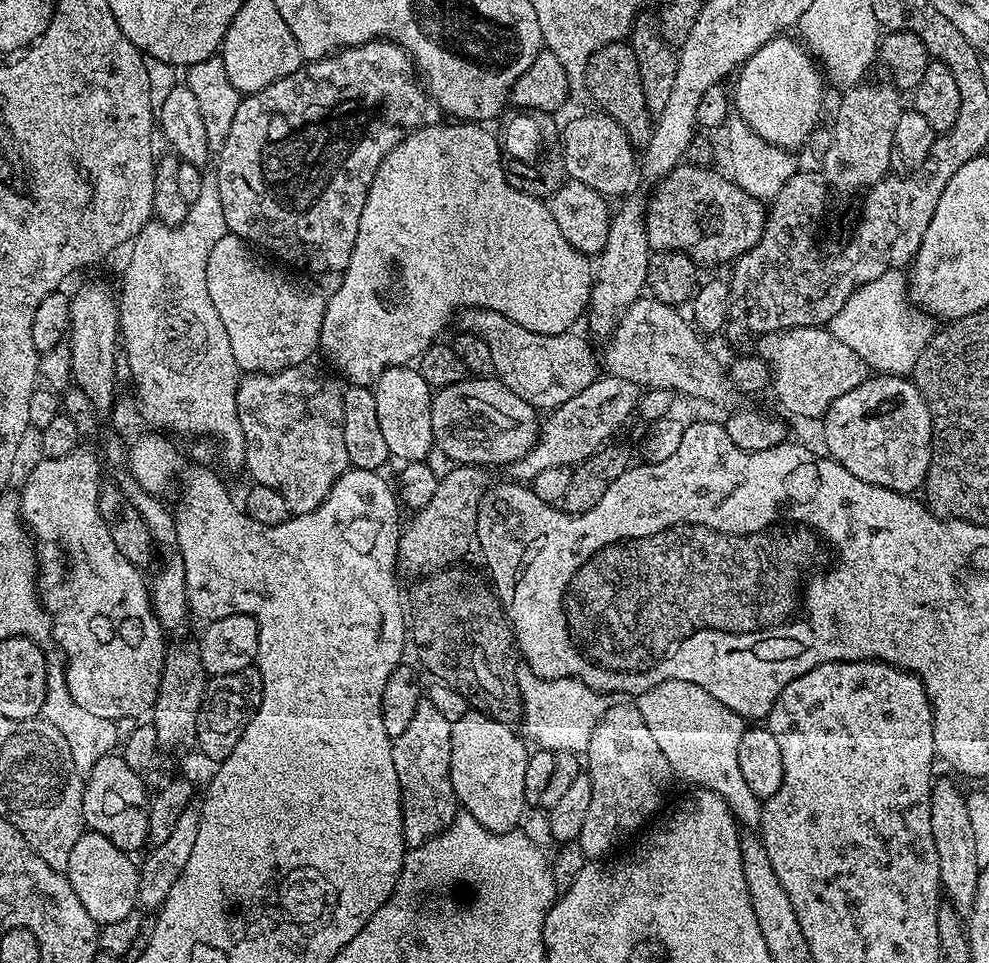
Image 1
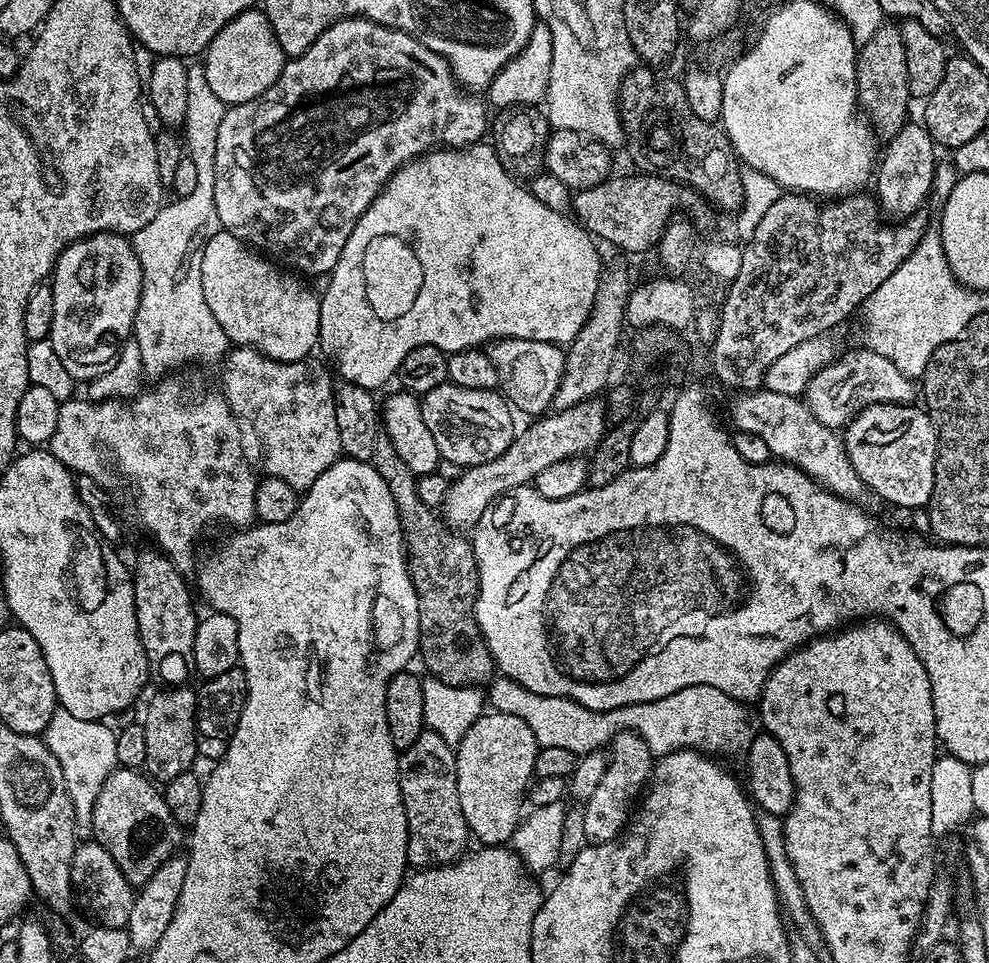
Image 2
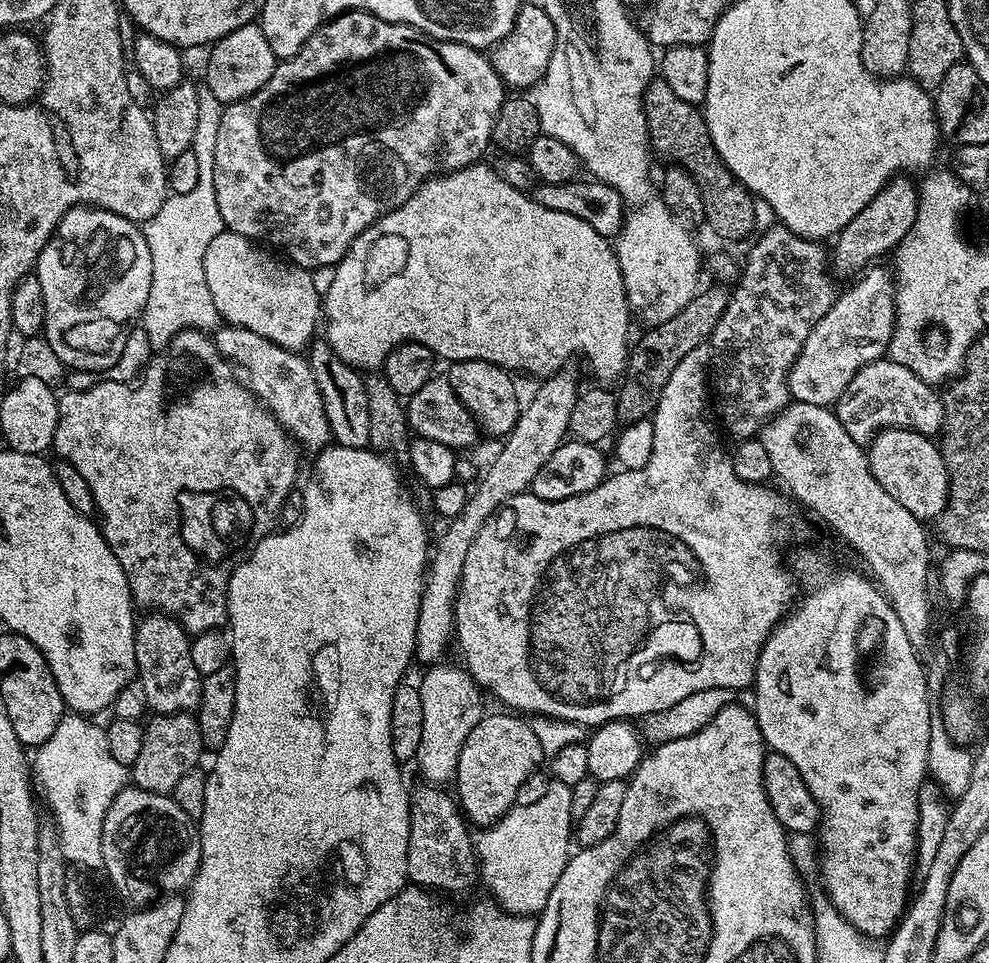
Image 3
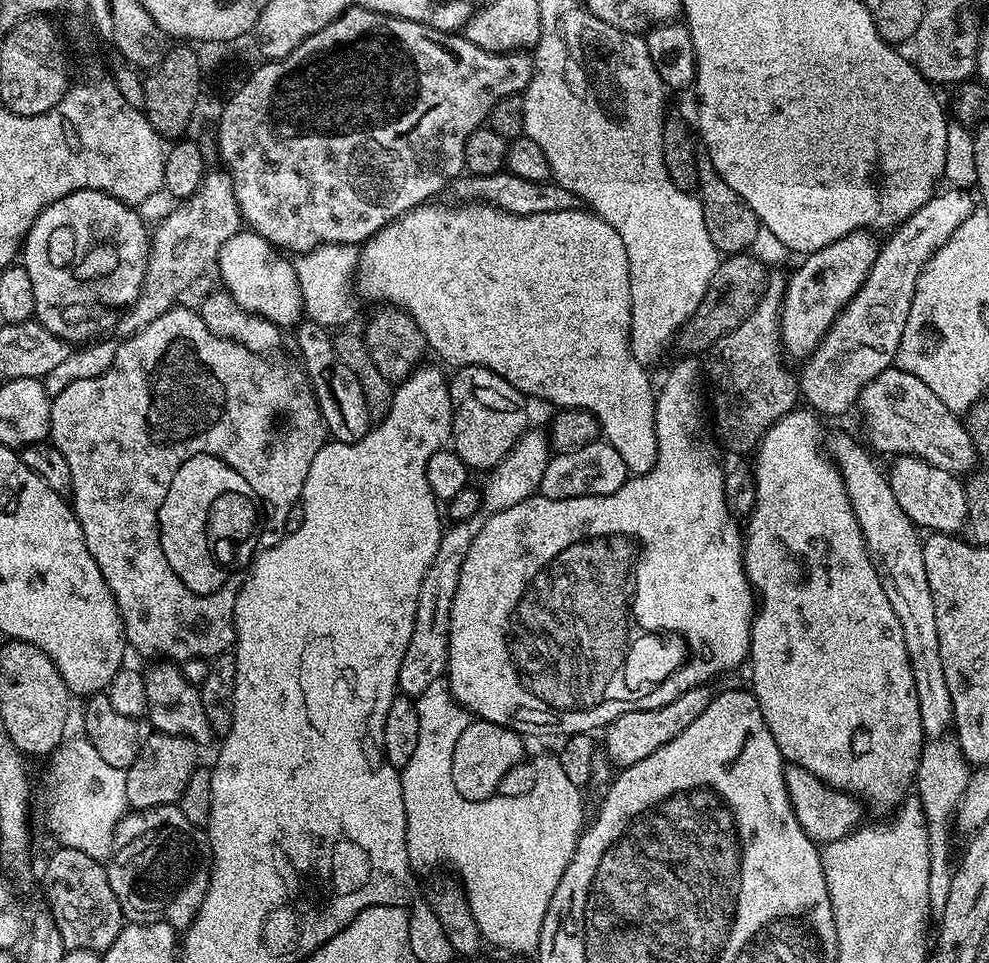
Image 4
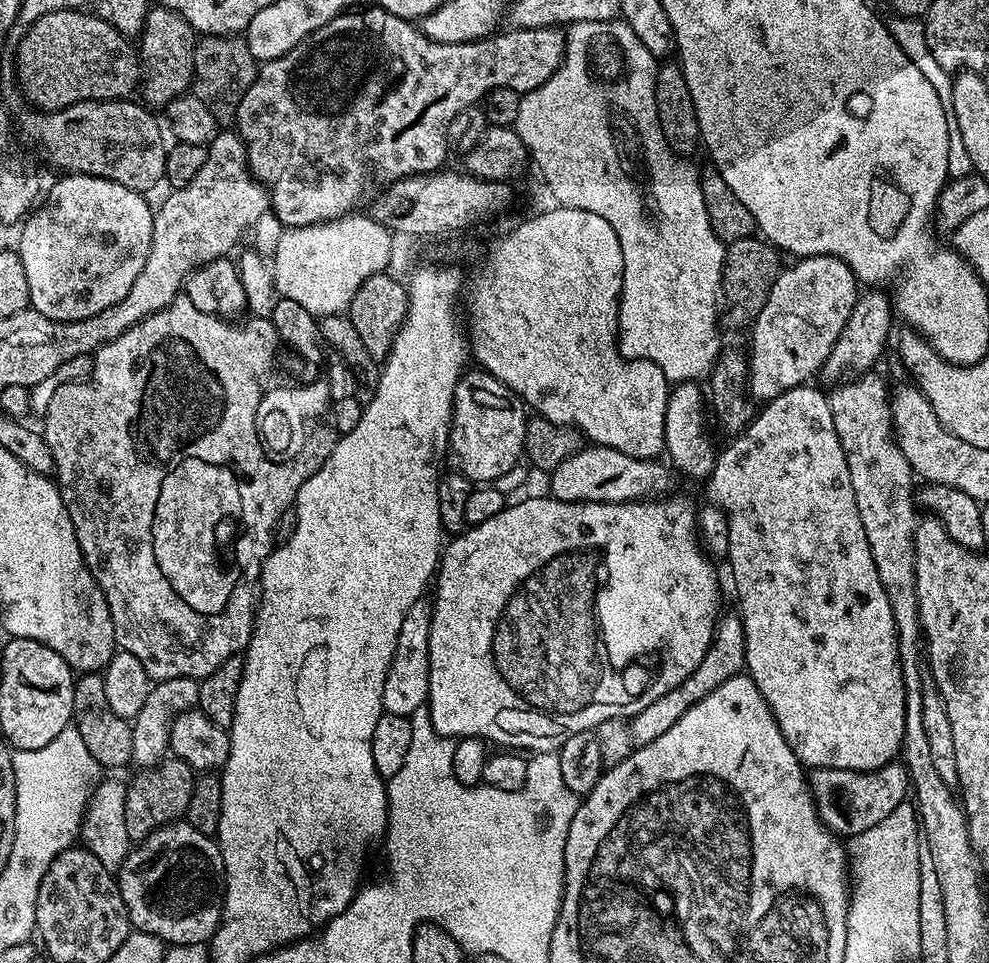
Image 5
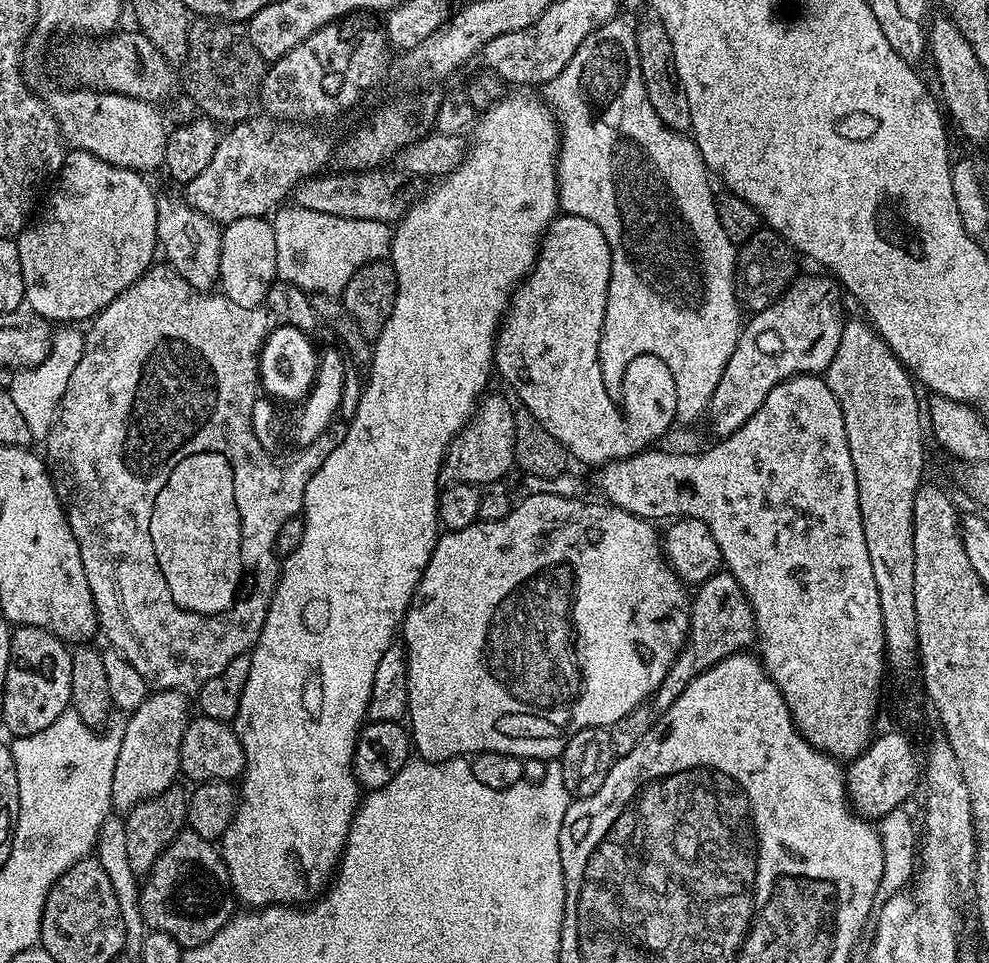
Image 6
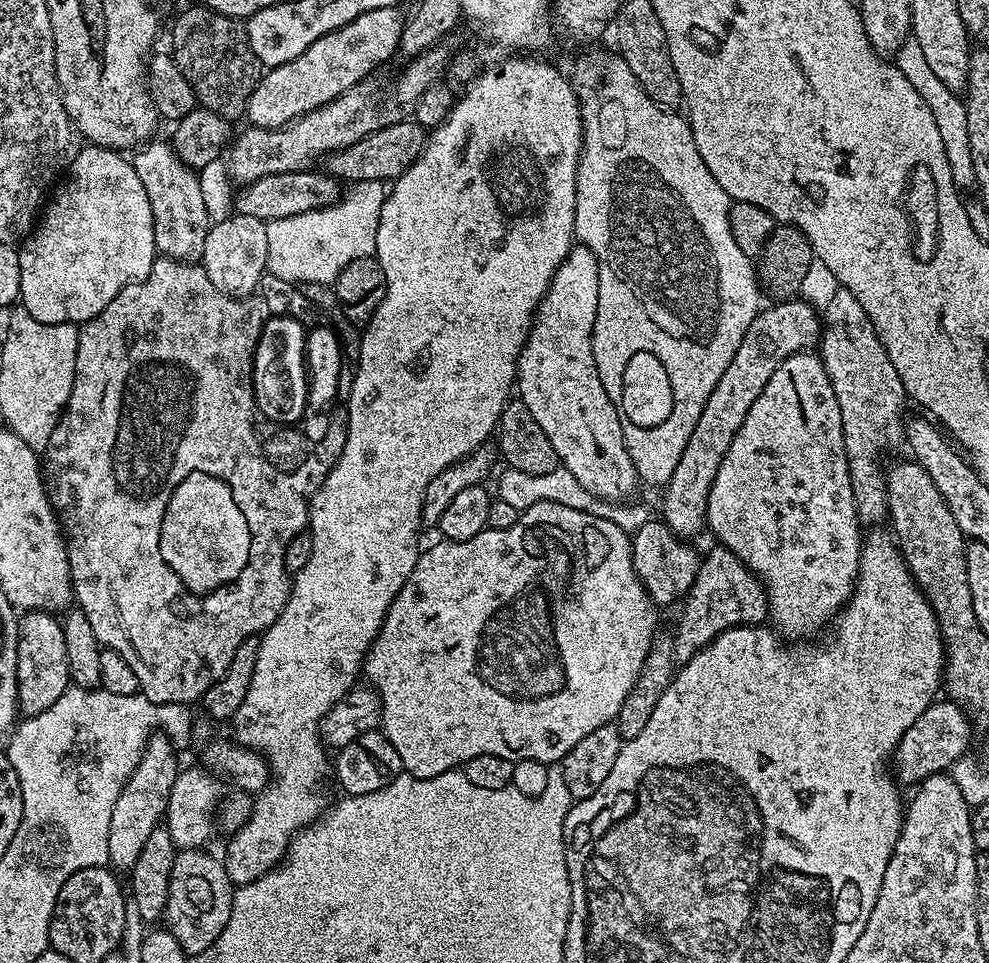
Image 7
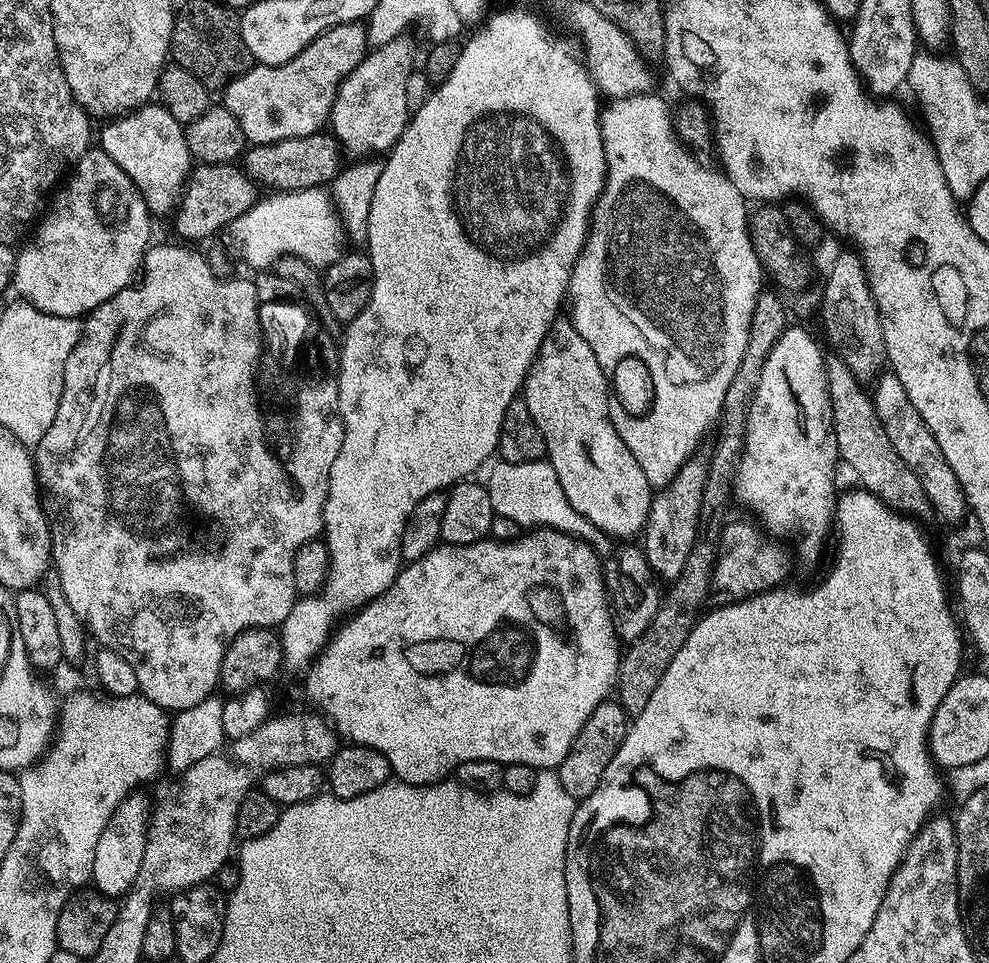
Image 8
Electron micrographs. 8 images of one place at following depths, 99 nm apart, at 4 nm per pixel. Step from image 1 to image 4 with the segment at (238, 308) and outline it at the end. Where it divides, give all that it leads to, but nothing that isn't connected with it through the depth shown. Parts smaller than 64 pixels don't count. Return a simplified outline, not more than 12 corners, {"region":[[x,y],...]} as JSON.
{"region":[[257,232],[222,246],[223,291],[288,330],[304,316],[293,261]]}

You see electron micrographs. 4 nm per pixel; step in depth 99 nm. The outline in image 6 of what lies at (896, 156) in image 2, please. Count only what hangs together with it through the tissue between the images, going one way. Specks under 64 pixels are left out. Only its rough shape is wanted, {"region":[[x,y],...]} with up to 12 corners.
{"region":[[828,274],[751,317],[714,386],[713,437],[792,376],[827,373],[844,325]]}

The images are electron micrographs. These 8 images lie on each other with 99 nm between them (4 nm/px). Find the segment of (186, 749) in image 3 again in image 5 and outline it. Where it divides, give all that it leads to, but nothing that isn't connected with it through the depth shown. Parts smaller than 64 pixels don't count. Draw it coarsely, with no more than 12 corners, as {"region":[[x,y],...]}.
{"region":[[165,758],[126,784],[130,840],[177,823],[196,776]]}

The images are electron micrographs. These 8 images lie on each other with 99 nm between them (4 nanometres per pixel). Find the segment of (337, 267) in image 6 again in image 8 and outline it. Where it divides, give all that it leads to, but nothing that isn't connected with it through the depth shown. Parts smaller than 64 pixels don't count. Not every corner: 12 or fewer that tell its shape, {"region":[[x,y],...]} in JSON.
{"region":[[323,187],[268,195],[230,225],[252,270],[345,251]]}

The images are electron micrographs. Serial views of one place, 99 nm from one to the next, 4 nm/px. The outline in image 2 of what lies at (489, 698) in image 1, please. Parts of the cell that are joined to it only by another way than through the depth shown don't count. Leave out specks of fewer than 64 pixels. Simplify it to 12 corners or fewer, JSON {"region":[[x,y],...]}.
{"region":[[385,433],[370,461],[398,510],[418,594],[419,659],[484,686],[471,539],[418,497]]}

